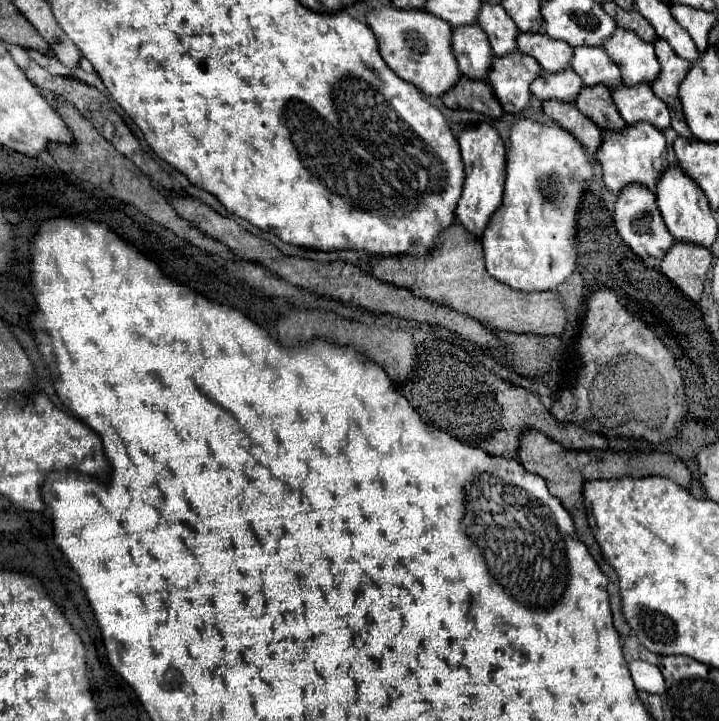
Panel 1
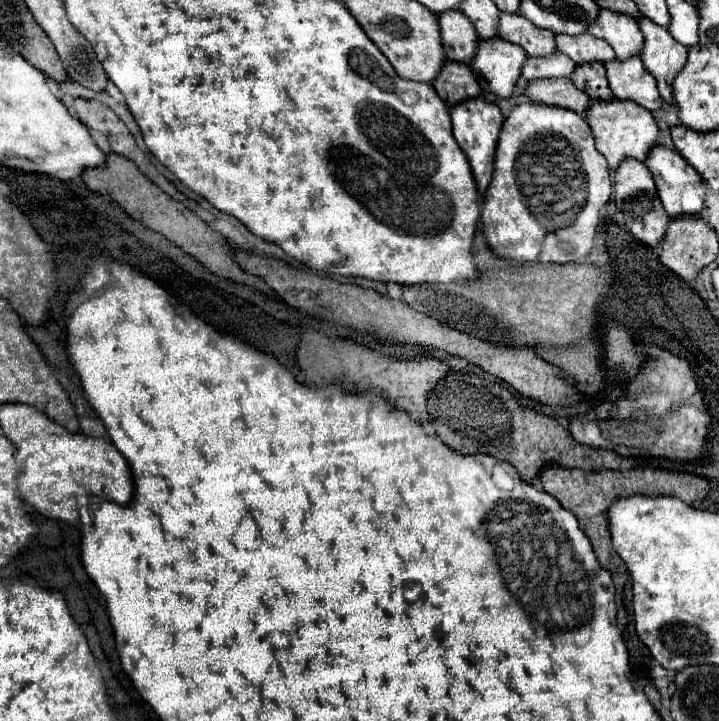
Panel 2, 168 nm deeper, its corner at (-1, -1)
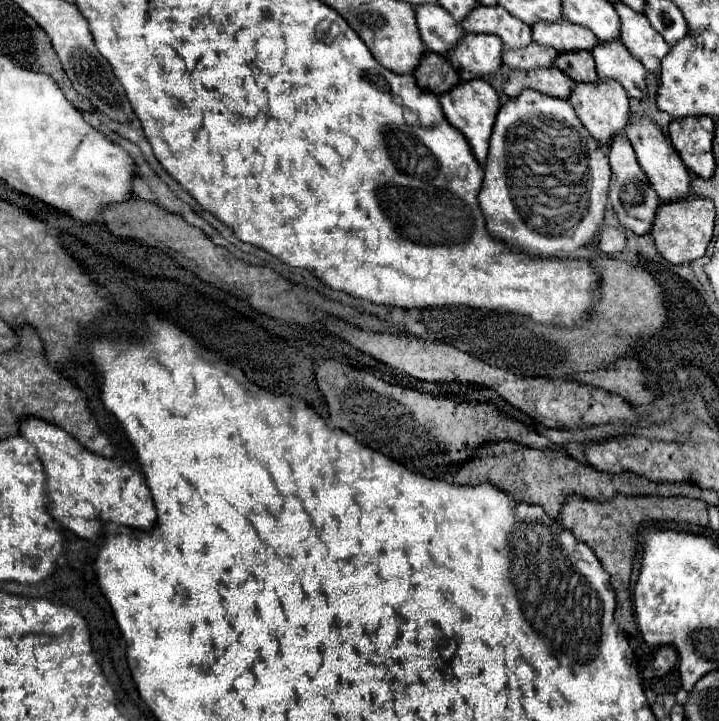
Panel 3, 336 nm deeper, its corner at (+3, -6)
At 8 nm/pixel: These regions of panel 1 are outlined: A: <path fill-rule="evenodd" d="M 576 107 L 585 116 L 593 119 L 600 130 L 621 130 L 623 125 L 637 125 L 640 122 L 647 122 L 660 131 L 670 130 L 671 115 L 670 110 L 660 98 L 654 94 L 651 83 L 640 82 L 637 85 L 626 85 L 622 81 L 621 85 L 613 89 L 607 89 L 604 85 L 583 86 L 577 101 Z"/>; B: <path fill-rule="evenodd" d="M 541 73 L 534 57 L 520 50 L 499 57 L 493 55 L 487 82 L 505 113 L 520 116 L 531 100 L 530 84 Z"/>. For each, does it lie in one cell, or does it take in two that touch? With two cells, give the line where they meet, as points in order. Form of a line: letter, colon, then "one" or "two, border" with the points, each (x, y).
A: two, border (611, 89), (612, 101), (626, 124)
B: one

